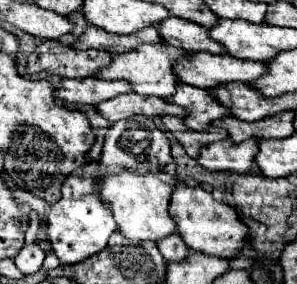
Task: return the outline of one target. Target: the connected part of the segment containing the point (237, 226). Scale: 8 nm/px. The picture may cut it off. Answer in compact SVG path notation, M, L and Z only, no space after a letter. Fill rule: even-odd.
M178 184L172 194L170 214L178 226L178 234L186 242L186 246L190 250L196 250L196 252L202 252L208 256L218 256L218 258L230 260L244 248L244 242L250 240L248 226L244 226L238 212L224 202L216 202L212 198L212 194L206 192L202 186L190 188L186 184Z

